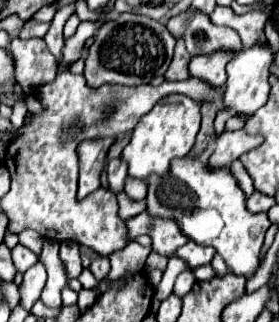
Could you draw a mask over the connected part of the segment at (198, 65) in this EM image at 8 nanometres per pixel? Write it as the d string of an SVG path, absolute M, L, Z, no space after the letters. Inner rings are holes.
M212 53L210 57L192 57L188 63L188 73L192 79L208 83L212 89L218 89L226 81L226 63L230 57L226 53Z

